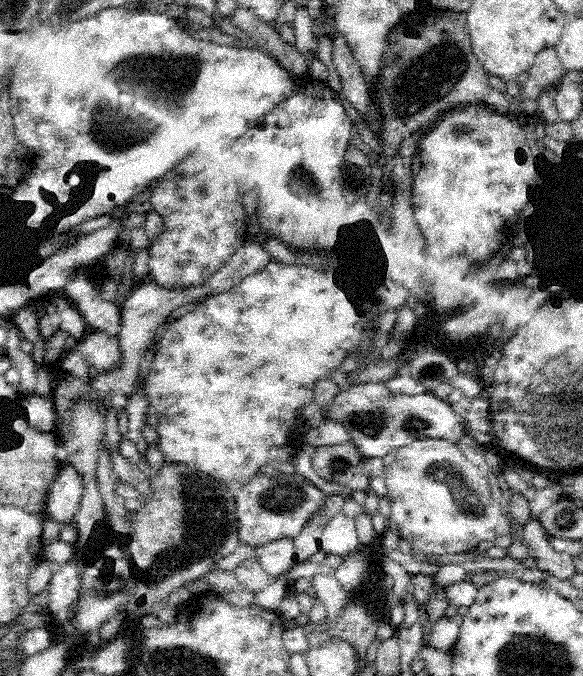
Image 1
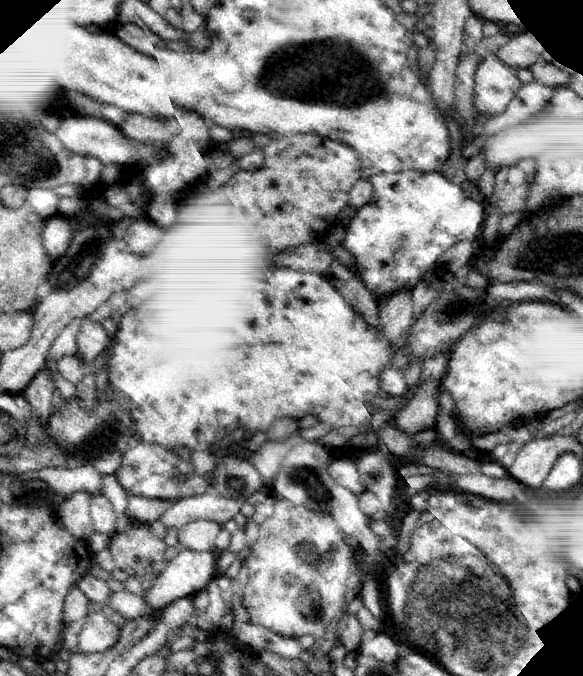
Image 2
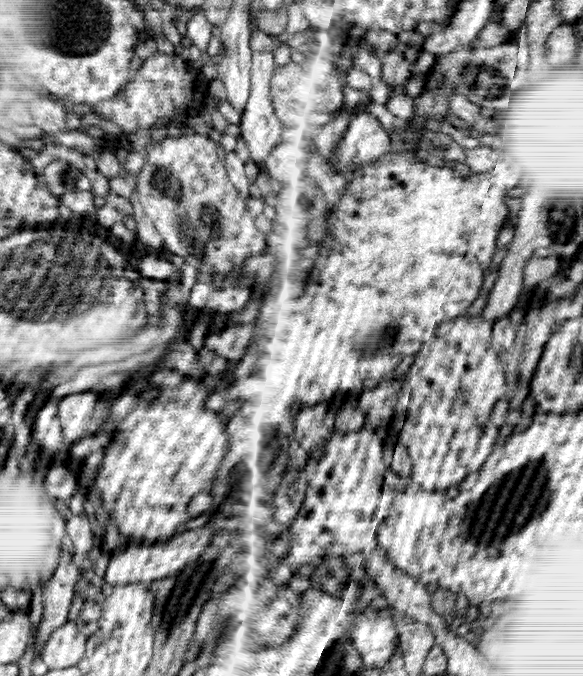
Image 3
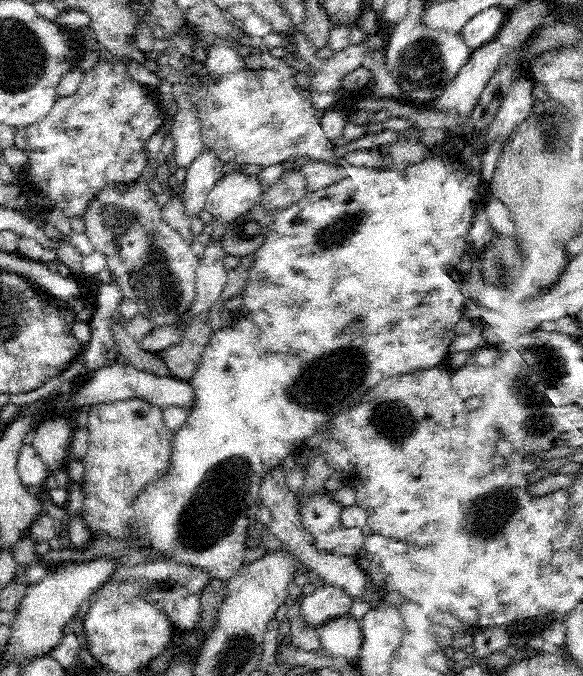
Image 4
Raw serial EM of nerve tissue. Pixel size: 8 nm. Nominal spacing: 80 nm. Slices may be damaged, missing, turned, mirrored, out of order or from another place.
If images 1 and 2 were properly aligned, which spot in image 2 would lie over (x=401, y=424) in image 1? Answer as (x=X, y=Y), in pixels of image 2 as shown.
(x=316, y=497)

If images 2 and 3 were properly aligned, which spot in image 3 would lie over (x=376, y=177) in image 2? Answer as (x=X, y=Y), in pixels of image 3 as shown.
(x=404, y=482)

